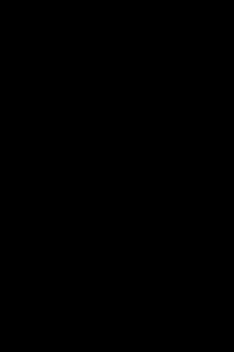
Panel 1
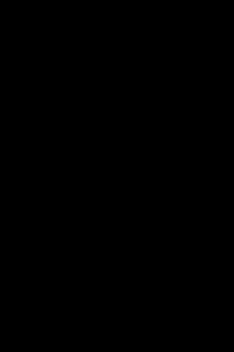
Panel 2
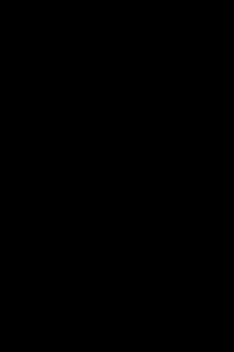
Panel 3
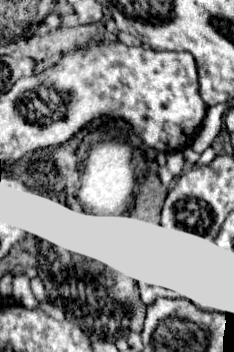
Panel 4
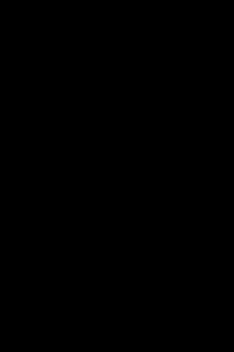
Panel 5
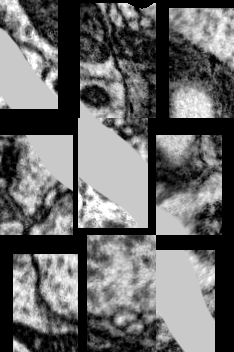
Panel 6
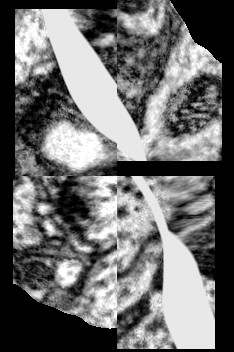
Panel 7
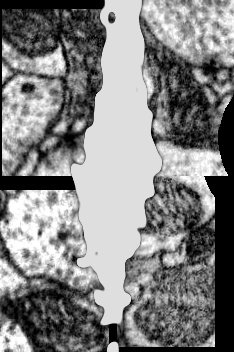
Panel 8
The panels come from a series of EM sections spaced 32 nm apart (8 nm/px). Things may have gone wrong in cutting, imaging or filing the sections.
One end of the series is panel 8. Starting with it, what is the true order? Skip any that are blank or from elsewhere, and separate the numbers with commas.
8, 6, 7, 4

